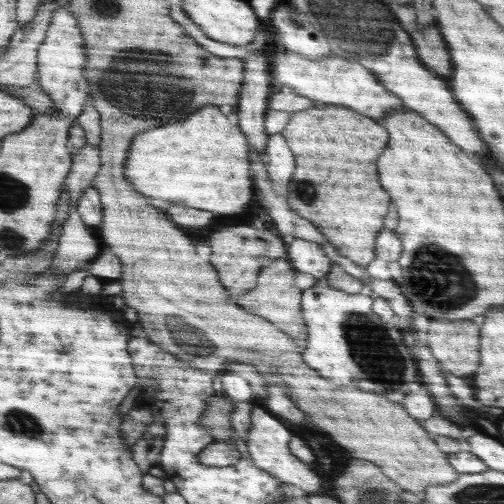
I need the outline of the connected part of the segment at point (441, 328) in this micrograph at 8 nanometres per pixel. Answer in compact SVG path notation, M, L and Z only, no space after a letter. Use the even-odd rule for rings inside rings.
M432 320L428 328L428 346L444 370L456 376L474 374L478 356L478 326L472 320L440 322Z

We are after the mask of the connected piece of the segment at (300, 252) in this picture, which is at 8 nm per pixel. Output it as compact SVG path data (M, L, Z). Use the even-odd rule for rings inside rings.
M293 240L287 245L287 256L296 272L312 274L317 280L330 272L330 260L314 242Z

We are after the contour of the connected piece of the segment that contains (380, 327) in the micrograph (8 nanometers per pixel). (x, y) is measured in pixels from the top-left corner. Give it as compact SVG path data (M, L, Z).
M316 282L302 291L301 298L308 330L308 348L302 358L310 368L318 370L320 376L330 378L336 384L354 382L358 388L364 384L362 390L382 394L392 402L402 402L408 392L420 388L420 374L412 354L402 342L402 334L398 330L384 330L384 321L370 310L373 299L369 295L346 294Z

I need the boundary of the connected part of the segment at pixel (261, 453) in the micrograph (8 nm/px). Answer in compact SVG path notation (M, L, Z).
M262 406L254 407L251 412L251 423L249 424L248 436L245 438L246 450L253 460L253 464L292 487L302 495L313 495L324 490L324 477L318 476L311 468L310 463L302 462L296 458L289 449L289 440L294 436L294 428L285 426L272 412Z

